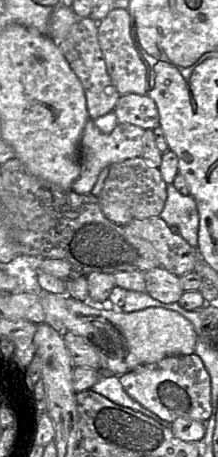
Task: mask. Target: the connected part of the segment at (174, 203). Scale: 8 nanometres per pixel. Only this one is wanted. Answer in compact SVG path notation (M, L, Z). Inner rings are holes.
M173 182L167 185L167 198L159 217L167 223L172 232L197 248L199 214L196 202L192 196L179 193Z

